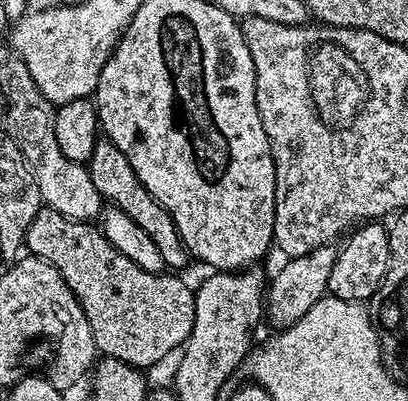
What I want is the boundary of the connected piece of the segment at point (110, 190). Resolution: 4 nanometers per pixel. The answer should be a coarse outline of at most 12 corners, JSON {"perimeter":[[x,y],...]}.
{"perimeter":[[100,138],[88,167],[107,205],[156,242],[167,269],[188,253],[132,162]]}

